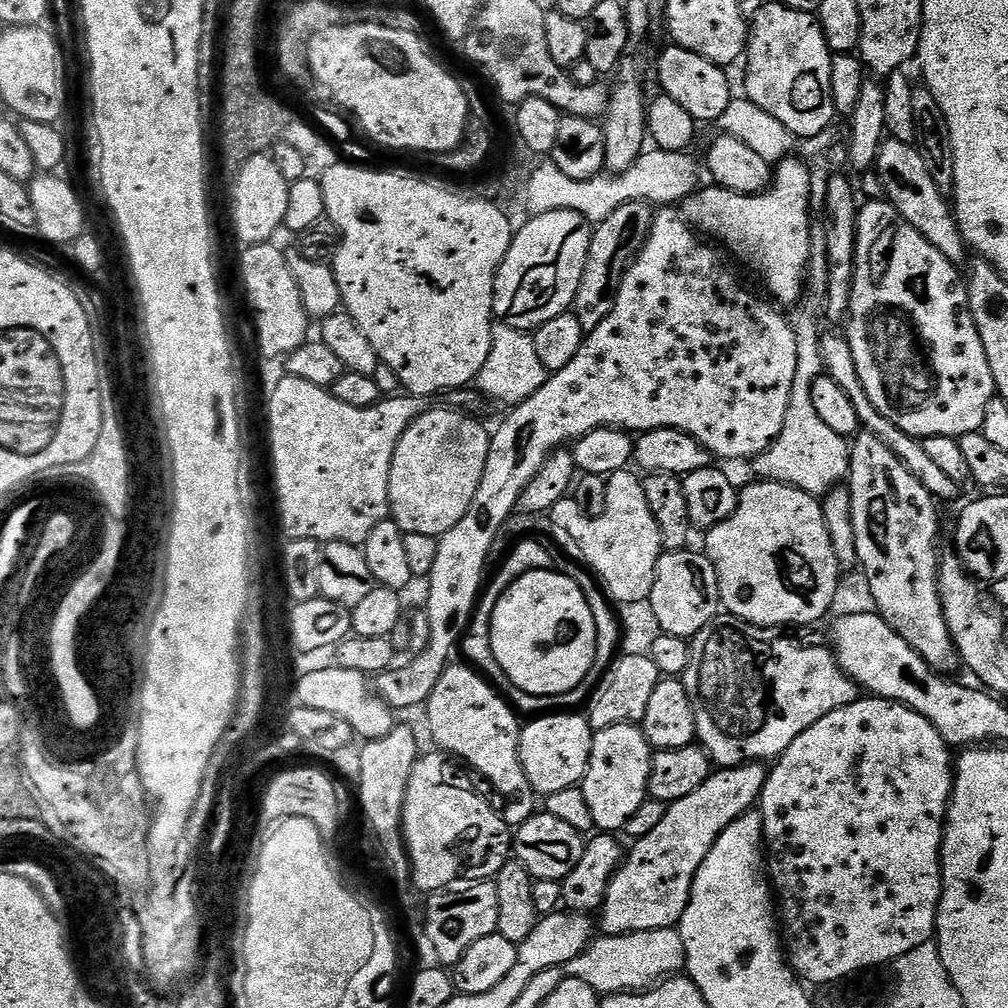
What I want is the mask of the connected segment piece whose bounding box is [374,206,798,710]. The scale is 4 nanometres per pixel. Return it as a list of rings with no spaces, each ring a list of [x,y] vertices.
[[[664,206],[656,212],[656,220],[652,223],[652,232],[648,235],[648,240],[644,244],[644,248],[632,264],[628,267],[628,272],[624,275],[624,281],[620,287],[618,298],[614,302],[614,310],[610,310],[610,318],[606,318],[606,322],[602,322],[602,326],[598,326],[598,330],[587,333],[584,338],[582,350],[578,350],[578,354],[574,354],[574,359],[570,361],[570,366],[564,367],[562,370],[551,373],[548,380],[542,386],[542,390],[538,390],[538,394],[534,394],[530,398],[526,398],[526,402],[515,405],[511,409],[512,412],[500,425],[497,426],[496,432],[491,433],[492,449],[486,458],[486,470],[482,482],[478,486],[478,494],[474,494],[474,502],[470,506],[470,510],[466,514],[466,518],[462,518],[462,522],[458,522],[458,526],[454,526],[454,530],[446,530],[446,534],[438,537],[440,549],[438,550],[438,559],[434,561],[434,570],[426,578],[428,584],[428,613],[426,619],[430,629],[430,639],[427,644],[423,645],[421,656],[413,655],[409,664],[401,663],[399,666],[393,666],[387,672],[380,673],[375,677],[374,687],[380,693],[381,698],[387,702],[393,710],[401,710],[400,708],[416,708],[427,705],[430,694],[434,690],[434,686],[438,686],[438,682],[442,678],[445,668],[449,667],[450,661],[453,659],[452,651],[461,647],[465,632],[468,631],[469,623],[476,611],[478,597],[482,592],[482,585],[486,580],[486,572],[484,576],[484,567],[488,564],[488,551],[496,544],[496,535],[504,528],[504,523],[512,516],[512,511],[517,511],[522,494],[526,490],[526,486],[530,486],[530,482],[542,470],[544,464],[548,461],[549,456],[557,451],[561,446],[571,445],[580,439],[581,436],[590,434],[599,428],[619,428],[629,434],[643,434],[650,430],[658,430],[659,428],[673,428],[674,430],[682,430],[686,434],[693,436],[703,448],[707,448],[713,457],[724,460],[745,460],[751,461],[753,458],[760,456],[767,450],[774,441],[782,434],[782,428],[786,422],[786,412],[790,406],[790,398],[792,392],[796,390],[794,386],[795,374],[798,370],[798,342],[796,341],[796,329],[793,321],[788,321],[783,316],[781,309],[777,307],[771,299],[765,298],[763,295],[755,296],[738,277],[732,273],[732,268],[728,264],[724,264],[724,260],[711,248],[711,243],[705,242],[698,235],[697,229],[688,223],[688,217],[683,211],[676,206]]]

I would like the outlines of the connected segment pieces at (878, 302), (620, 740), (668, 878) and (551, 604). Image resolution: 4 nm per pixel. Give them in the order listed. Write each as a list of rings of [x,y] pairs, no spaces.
[[[872,198],[867,201],[868,205],[865,203],[863,207],[860,209],[860,222],[859,222],[859,232],[858,232],[858,240],[861,245],[868,244],[868,257],[864,257],[864,254],[857,255],[856,257],[856,266],[854,269],[854,292],[855,299],[853,299],[851,311],[861,312],[860,316],[860,344],[864,348],[868,348],[872,344],[872,356],[868,352],[859,353],[858,359],[856,361],[857,370],[860,374],[860,380],[865,386],[866,394],[869,395],[869,398],[873,400],[873,405],[877,408],[882,415],[885,415],[887,419],[890,419],[899,427],[901,430],[905,432],[906,435],[915,436],[917,438],[927,438],[929,436],[954,436],[961,437],[966,434],[970,434],[971,432],[981,431],[984,427],[984,423],[986,422],[986,410],[990,406],[990,402],[992,400],[997,399],[998,393],[996,391],[996,379],[994,378],[994,374],[992,373],[992,367],[990,366],[990,358],[986,354],[986,346],[982,338],[980,337],[980,330],[976,325],[974,318],[972,317],[972,311],[968,308],[968,285],[966,283],[965,277],[962,275],[960,277],[960,272],[955,263],[953,261],[948,260],[946,258],[946,254],[942,254],[942,250],[938,250],[931,244],[927,238],[925,238],[919,230],[917,230],[914,226],[910,226],[910,222],[906,222],[900,214],[900,211],[895,208],[891,202],[884,198]]]
[[[619,724],[610,726],[606,730],[596,732],[592,738],[590,750],[590,762],[582,781],[582,787],[586,794],[586,802],[590,805],[590,814],[594,814],[596,828],[604,834],[616,834],[627,825],[628,819],[642,806],[644,800],[649,799],[648,779],[652,769],[652,757],[654,749],[644,737],[643,727],[636,724]]]
[[[763,763],[740,764],[736,768],[720,768],[713,771],[712,776],[694,794],[686,794],[678,802],[668,805],[666,818],[658,822],[650,834],[639,837],[636,844],[627,853],[626,859],[616,871],[608,893],[604,899],[602,915],[598,920],[598,928],[605,936],[624,936],[627,932],[645,932],[646,930],[662,930],[676,928],[692,897],[692,883],[714,842],[744,812],[751,812],[757,807],[764,784],[768,780],[769,769]]]
[[[560,570],[527,572],[504,591],[498,606],[494,606],[490,642],[494,658],[498,658],[500,672],[508,675],[508,680],[516,687],[517,693],[525,692],[534,698],[563,698],[567,692],[583,685],[596,657],[596,623],[588,605],[589,599],[580,587],[579,579],[571,580],[570,577],[563,576]]]

